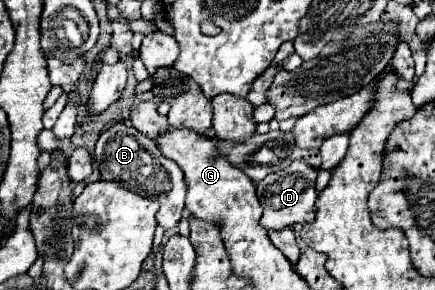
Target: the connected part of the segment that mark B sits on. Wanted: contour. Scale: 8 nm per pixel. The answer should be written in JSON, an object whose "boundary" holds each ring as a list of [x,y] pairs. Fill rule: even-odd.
{"boundary":[[[116,122],[108,130],[104,130],[96,142],[94,160],[100,170],[102,180],[112,180],[122,188],[134,188],[142,194],[156,196],[160,210],[156,214],[158,224],[168,230],[184,216],[184,198],[186,198],[186,182],[180,166],[176,162],[168,160],[158,146],[154,146],[154,140],[140,134],[134,126],[128,126],[126,122]]]}

